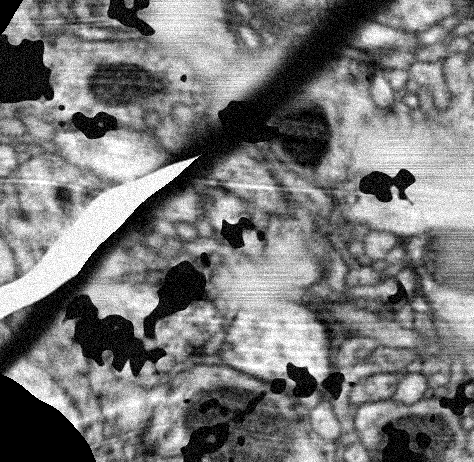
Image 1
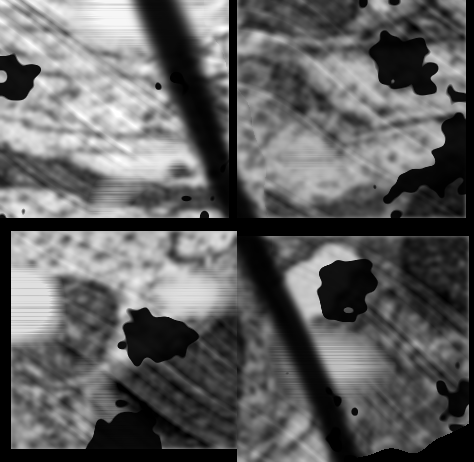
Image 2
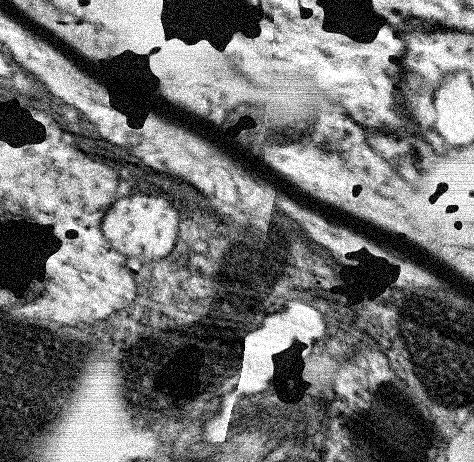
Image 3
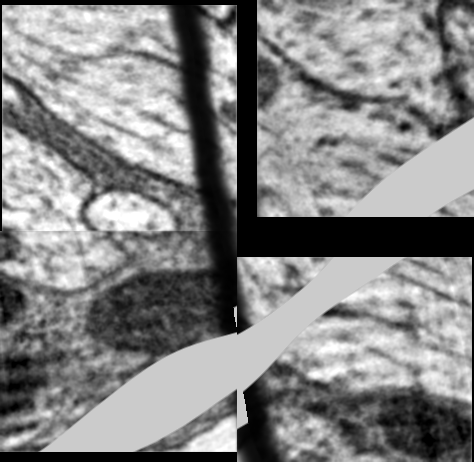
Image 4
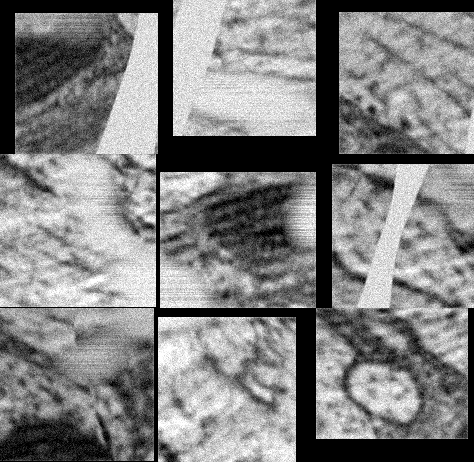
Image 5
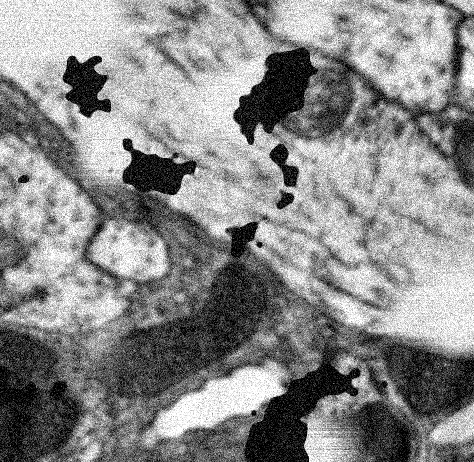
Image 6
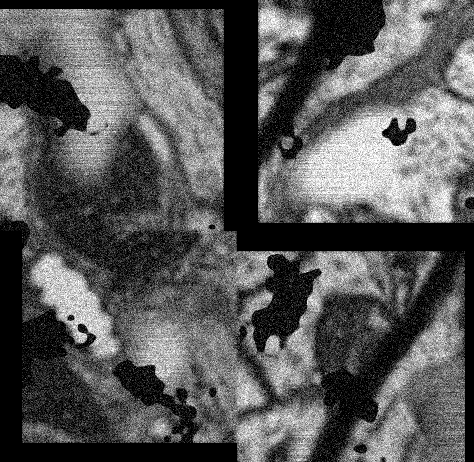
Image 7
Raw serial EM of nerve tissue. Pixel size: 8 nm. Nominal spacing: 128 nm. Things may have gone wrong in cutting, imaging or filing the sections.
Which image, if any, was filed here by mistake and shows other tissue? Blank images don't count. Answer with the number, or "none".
1

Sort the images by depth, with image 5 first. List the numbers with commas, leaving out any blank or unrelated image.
5, 4, 6, 3, 2, 7

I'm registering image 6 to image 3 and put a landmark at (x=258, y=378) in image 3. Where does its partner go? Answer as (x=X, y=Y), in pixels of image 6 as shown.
(x=245, y=403)

